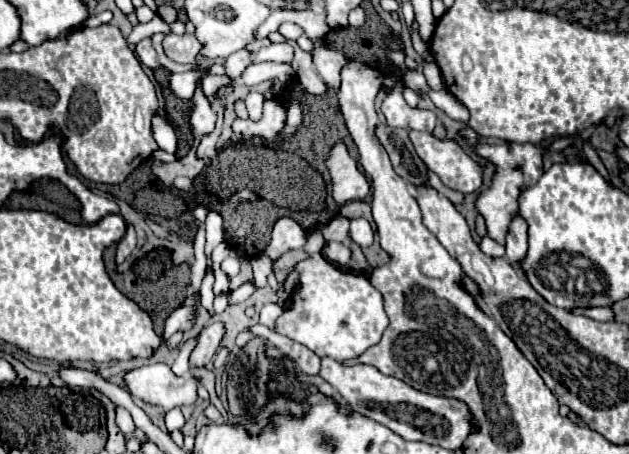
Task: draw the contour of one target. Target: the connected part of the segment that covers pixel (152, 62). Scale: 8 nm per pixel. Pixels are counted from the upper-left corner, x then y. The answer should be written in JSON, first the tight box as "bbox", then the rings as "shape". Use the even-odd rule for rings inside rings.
{"bbox":[135,39,159,71],"shape":[[[143,39],[135,45],[135,55],[139,57],[139,61],[149,67],[151,71],[155,71],[159,67],[159,61],[157,61],[157,53],[155,49],[151,47],[151,39]]]}

